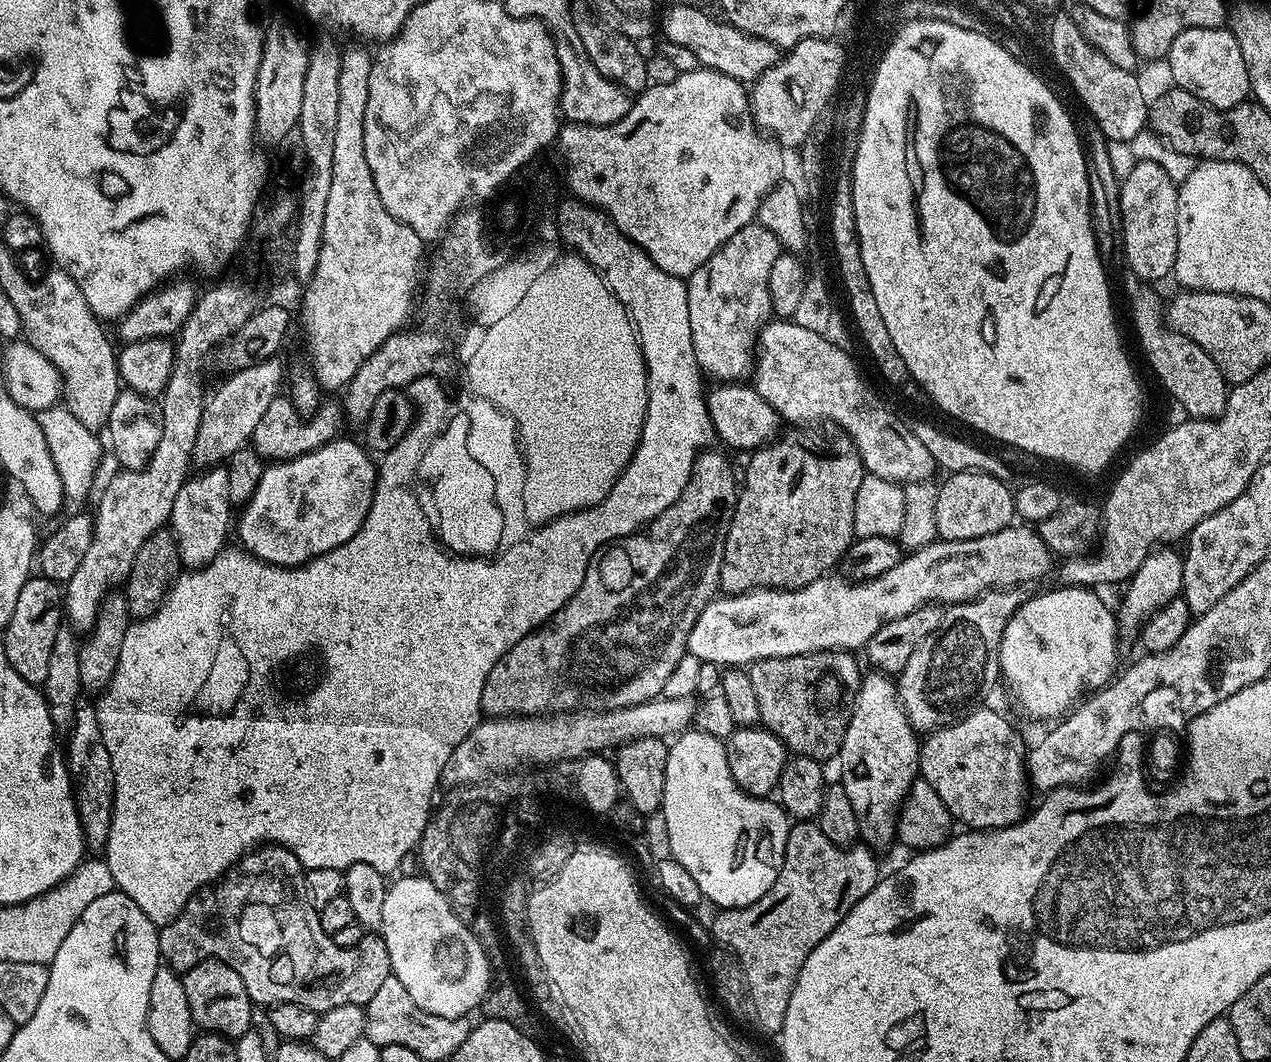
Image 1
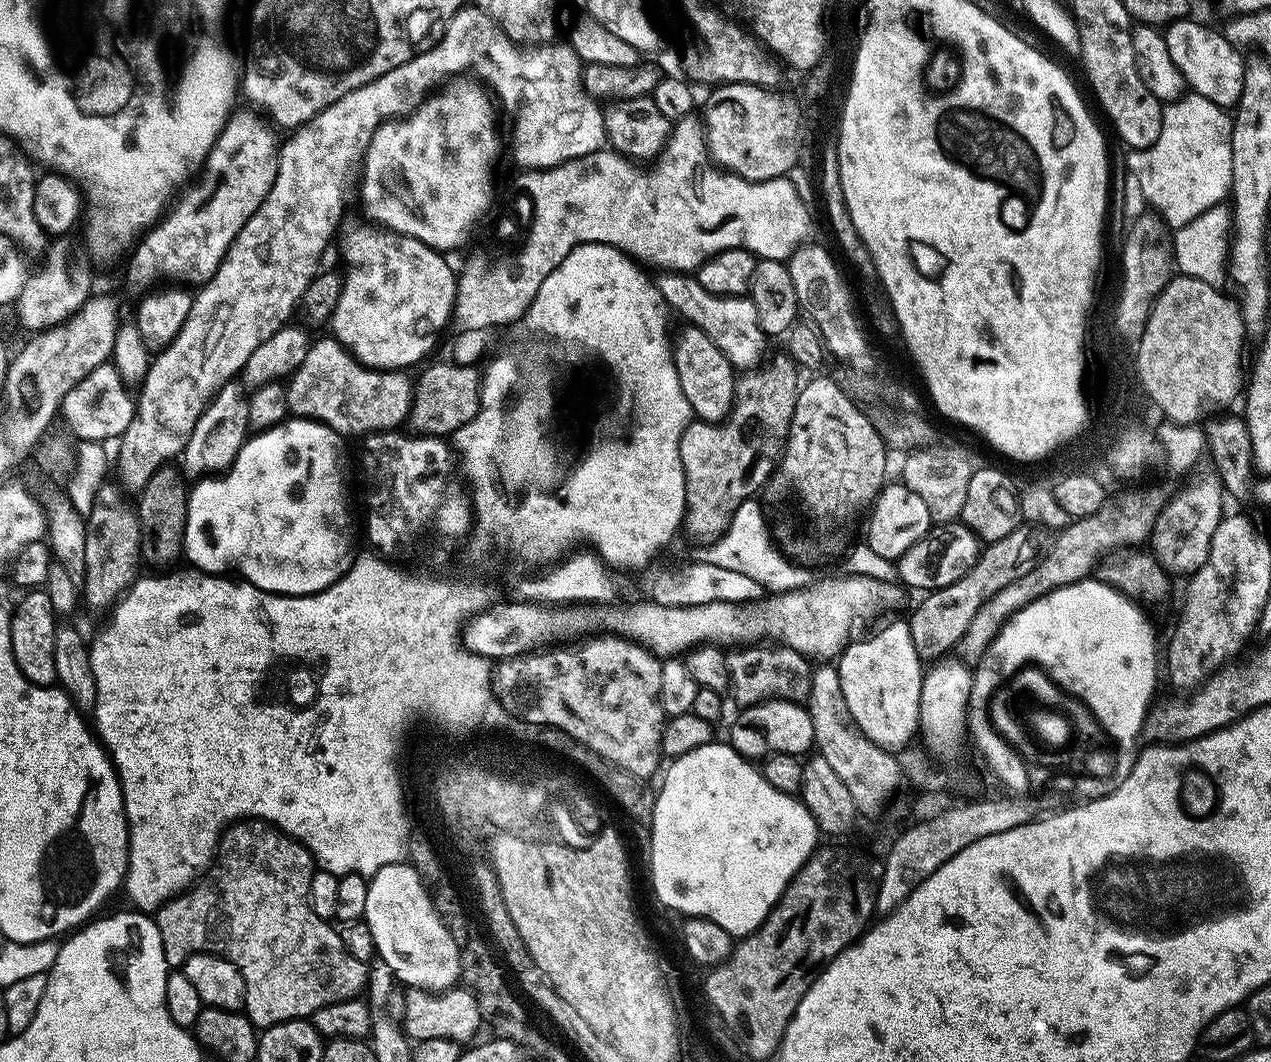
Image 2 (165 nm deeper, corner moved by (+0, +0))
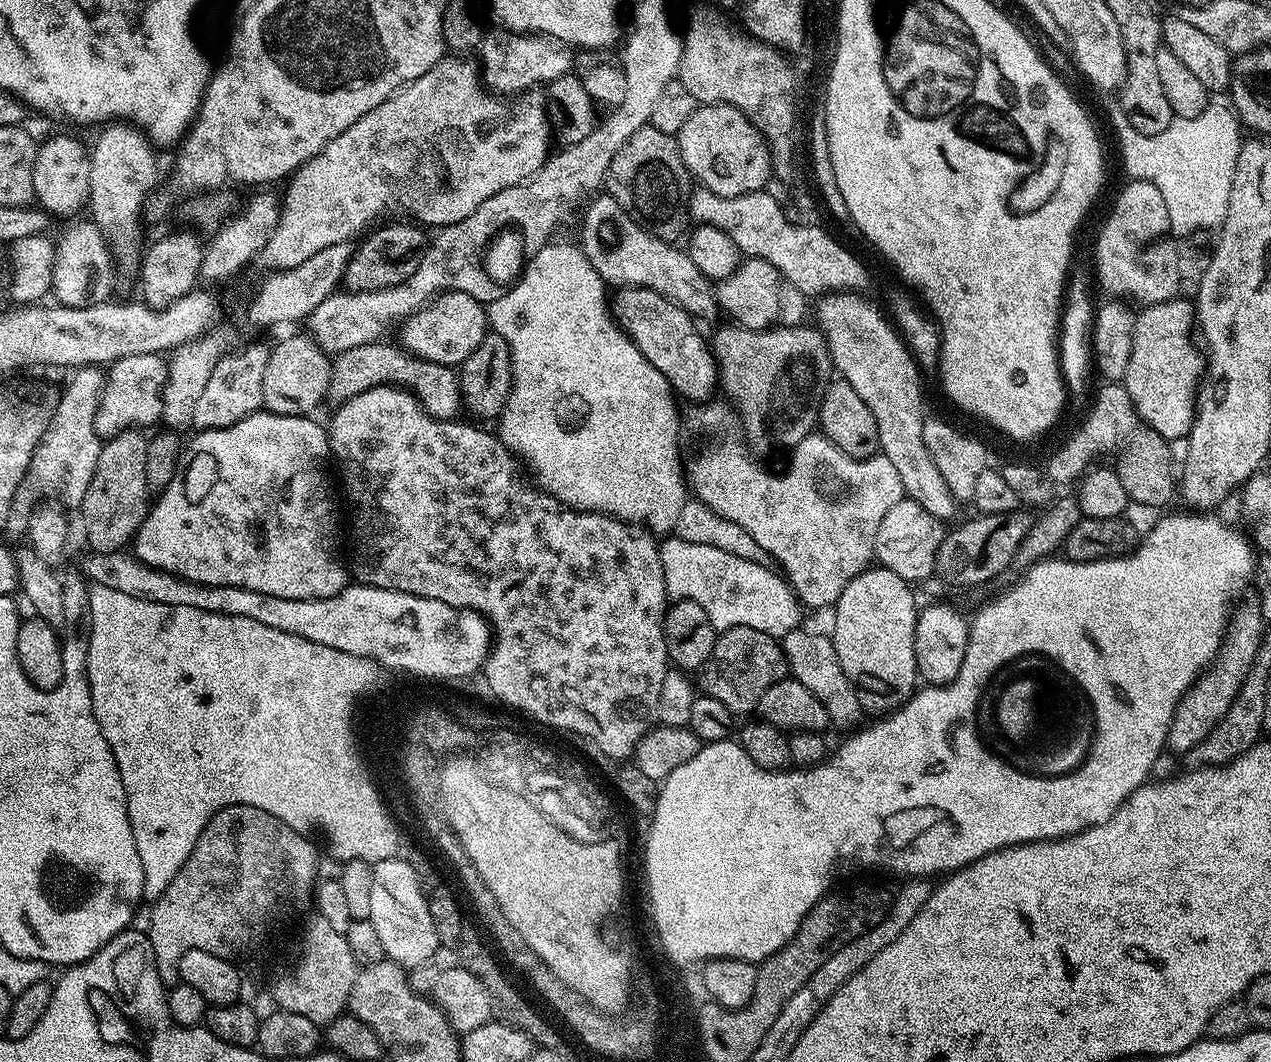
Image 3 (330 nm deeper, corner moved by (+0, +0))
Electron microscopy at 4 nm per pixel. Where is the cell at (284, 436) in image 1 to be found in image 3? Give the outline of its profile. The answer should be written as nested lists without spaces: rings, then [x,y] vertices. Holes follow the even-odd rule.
[[[384,343],[354,346],[350,350],[339,353],[332,360],[327,399],[333,400],[333,405],[345,404],[350,398],[354,398],[374,386],[390,384],[397,388],[407,388],[420,401],[420,405],[431,416],[439,420],[453,419],[457,415],[456,411],[461,411],[460,376],[455,367],[423,360],[421,356],[407,352],[399,343]]]

